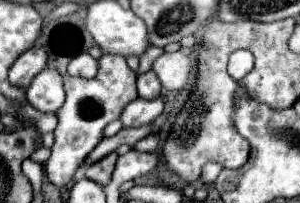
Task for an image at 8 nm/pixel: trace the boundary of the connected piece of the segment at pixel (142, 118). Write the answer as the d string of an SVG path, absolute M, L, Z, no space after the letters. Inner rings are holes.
M160 97L156 99L134 99L132 103L128 103L120 115L120 121L124 127L138 127L138 125L146 125L152 123L164 109L164 103Z

